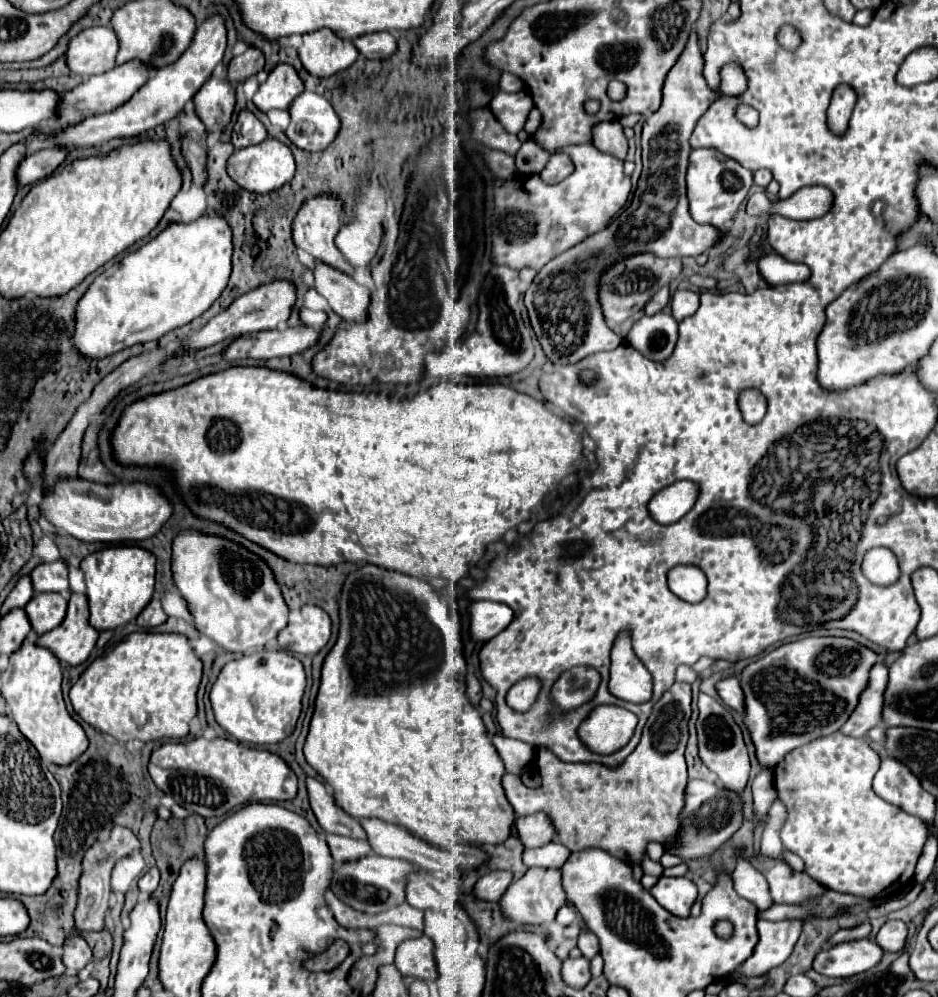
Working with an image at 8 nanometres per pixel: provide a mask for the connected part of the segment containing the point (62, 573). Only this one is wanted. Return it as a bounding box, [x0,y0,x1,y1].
[33,558,69,592]

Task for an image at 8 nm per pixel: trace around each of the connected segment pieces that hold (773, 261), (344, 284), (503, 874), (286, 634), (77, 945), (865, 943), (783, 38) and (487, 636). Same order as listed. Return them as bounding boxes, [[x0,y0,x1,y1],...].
[[757,254,811,286],[313,262,371,322],[475,870,513,902],[277,604,331,654],[63,932,91,972],[813,938,883,978],[779,26,799,48],[469,602,513,640]]

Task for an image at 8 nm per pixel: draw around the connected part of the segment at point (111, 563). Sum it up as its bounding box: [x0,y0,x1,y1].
[81,546,155,632]

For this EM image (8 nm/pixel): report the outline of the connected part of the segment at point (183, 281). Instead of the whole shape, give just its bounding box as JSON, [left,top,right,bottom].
[73,216,231,360]

